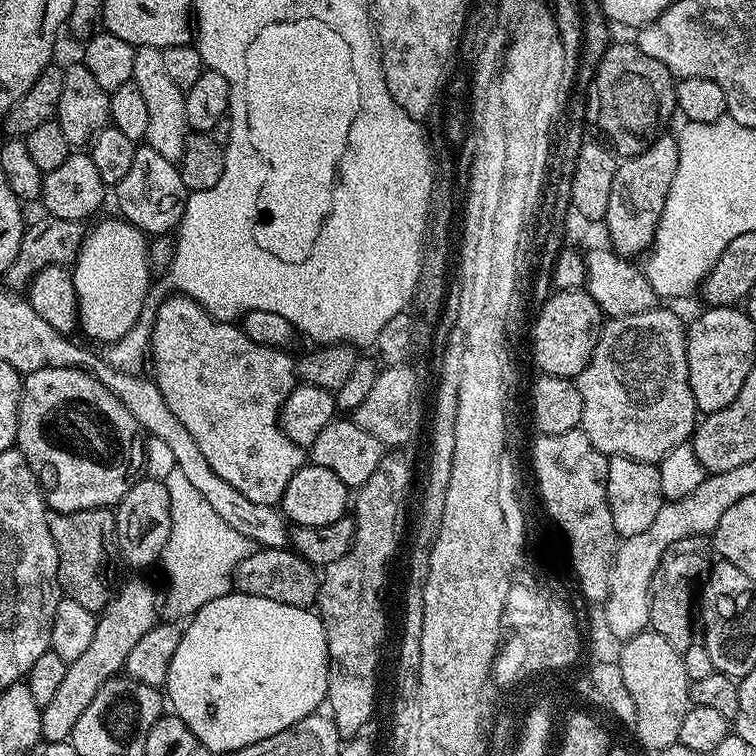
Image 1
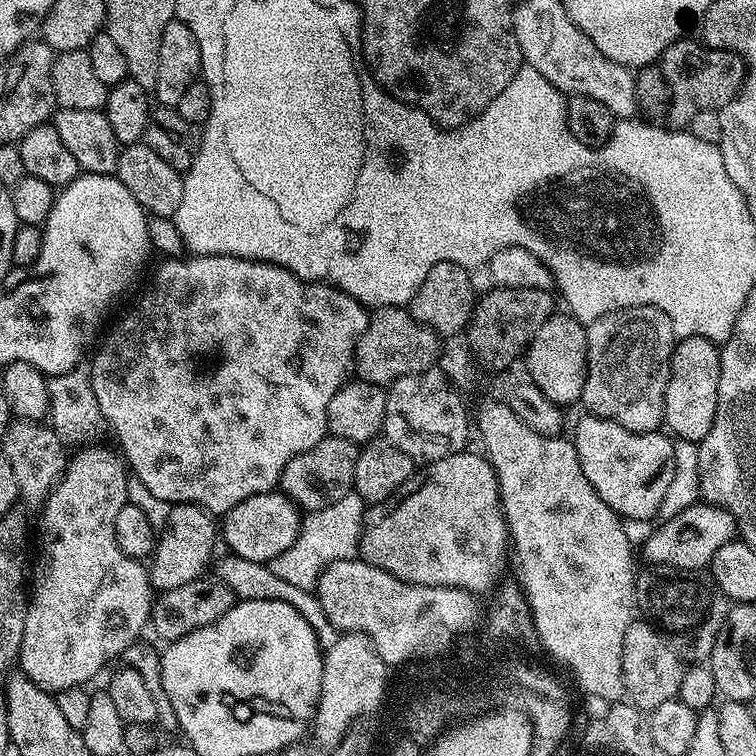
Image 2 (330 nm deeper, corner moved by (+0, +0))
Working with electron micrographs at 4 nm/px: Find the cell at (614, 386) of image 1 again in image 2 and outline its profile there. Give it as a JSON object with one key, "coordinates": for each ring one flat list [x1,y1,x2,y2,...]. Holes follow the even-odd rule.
{"coordinates":[[627,308,621,312,608,312,602,318,598,318,593,324,587,325,588,330,588,373,584,383,582,404,588,407,587,411,593,416,601,416,607,420,618,422,626,430,631,432,654,432,664,424,664,399,666,398,666,382,670,378,670,362,672,361,672,349,676,347,678,337,672,332,670,318,662,314,657,308]]}

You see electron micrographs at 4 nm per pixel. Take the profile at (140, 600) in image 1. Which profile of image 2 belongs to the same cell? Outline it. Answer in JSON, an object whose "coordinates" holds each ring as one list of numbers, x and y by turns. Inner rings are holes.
{"coordinates":[[173,504,168,509,168,517,164,527,159,529,156,550,150,560,148,578,157,593,174,590,174,586,186,586,186,582,194,582,205,575,204,567,218,544,218,524,211,512,199,508,197,504]]}

